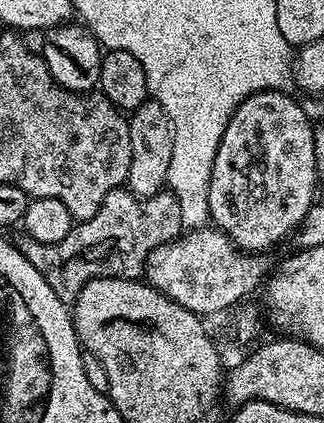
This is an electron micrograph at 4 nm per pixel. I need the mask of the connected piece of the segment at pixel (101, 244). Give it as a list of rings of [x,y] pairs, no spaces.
[[[122,187],[114,188],[112,192],[105,194],[97,214],[93,214],[93,218],[72,226],[69,234],[65,234],[65,238],[61,238],[59,244],[57,242],[46,244],[23,234],[20,235],[20,240],[17,240],[17,247],[19,253],[38,270],[41,278],[45,278],[45,282],[49,282],[53,294],[57,294],[57,298],[61,298],[63,304],[71,306],[74,305],[79,291],[91,280],[96,280],[102,276],[142,277],[150,252],[156,250],[163,243],[169,243],[183,231],[181,206],[171,191],[164,190],[146,198],[136,198],[132,192],[127,191],[126,187]]]

